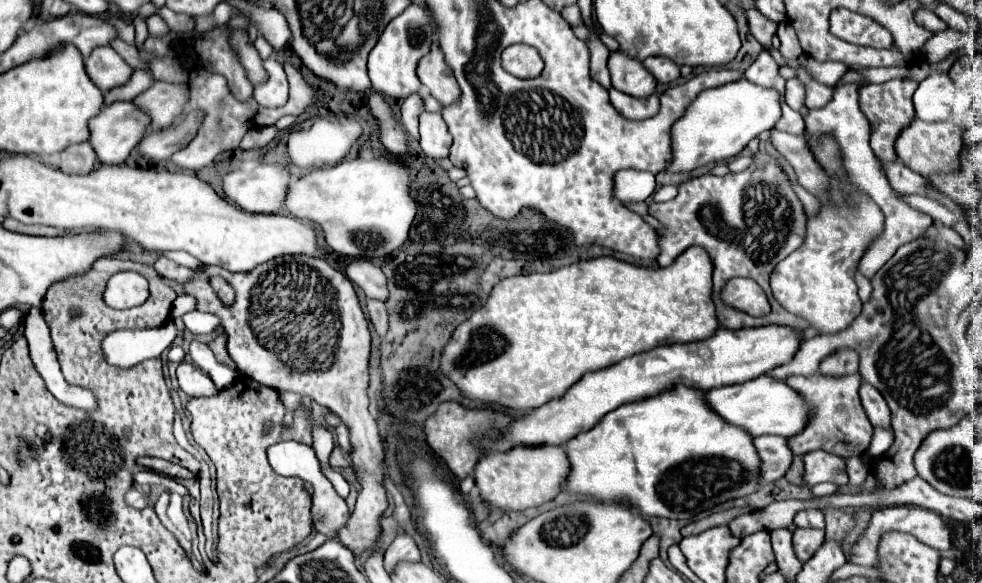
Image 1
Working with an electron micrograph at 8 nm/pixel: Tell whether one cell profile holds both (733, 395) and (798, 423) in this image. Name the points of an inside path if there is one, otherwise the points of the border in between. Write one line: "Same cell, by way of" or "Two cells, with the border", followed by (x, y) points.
Same cell, by way of (764, 405)

